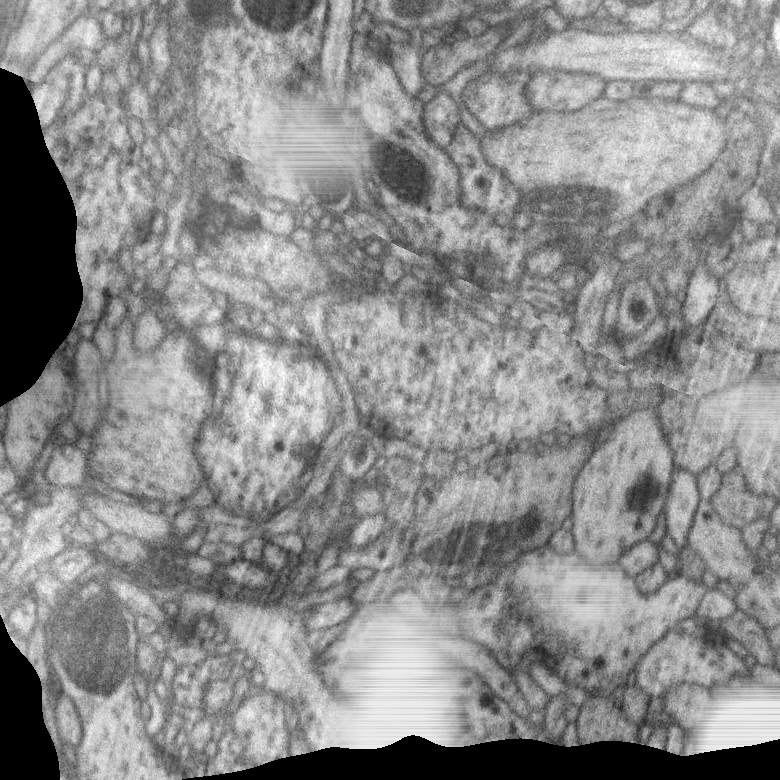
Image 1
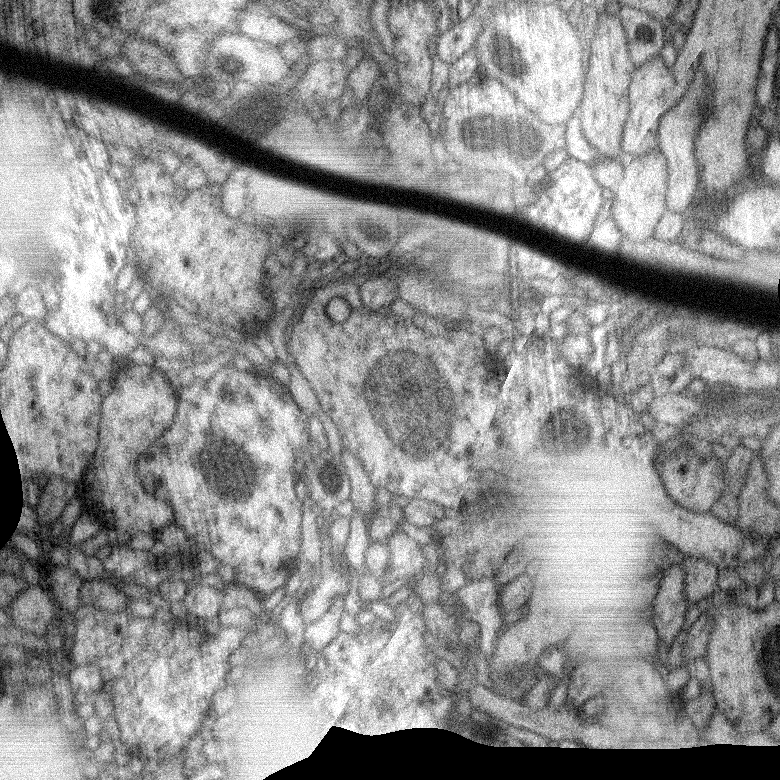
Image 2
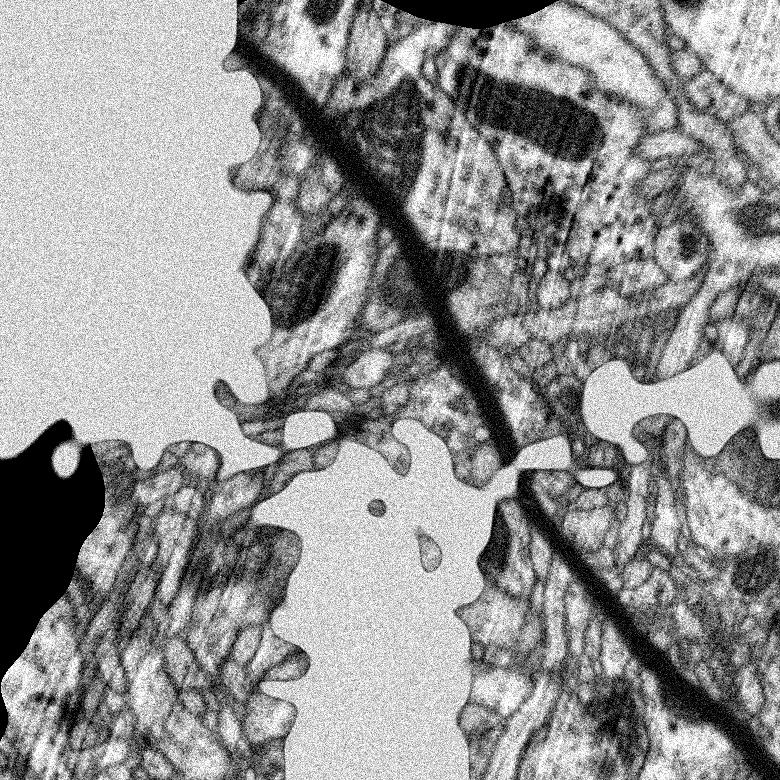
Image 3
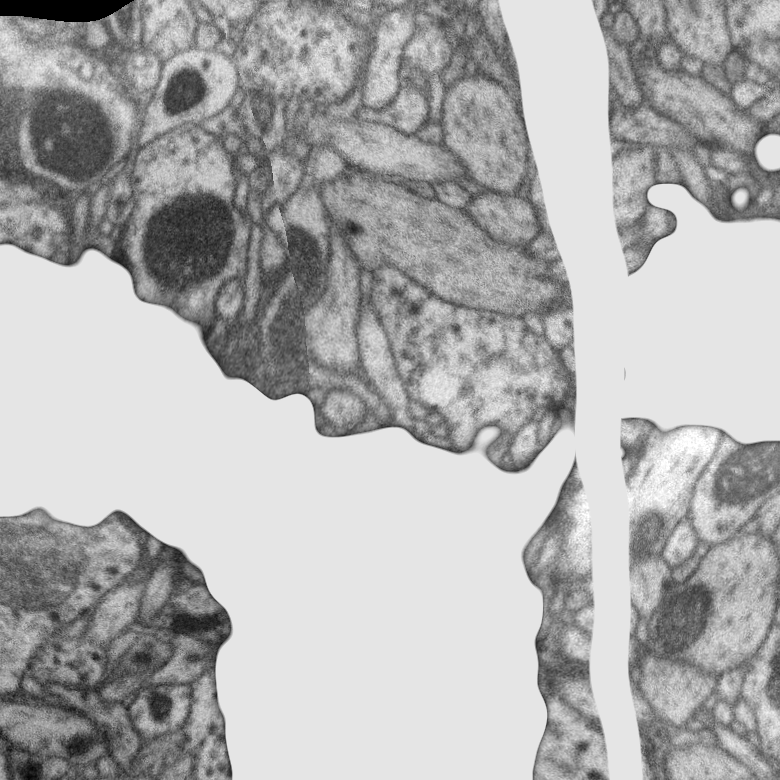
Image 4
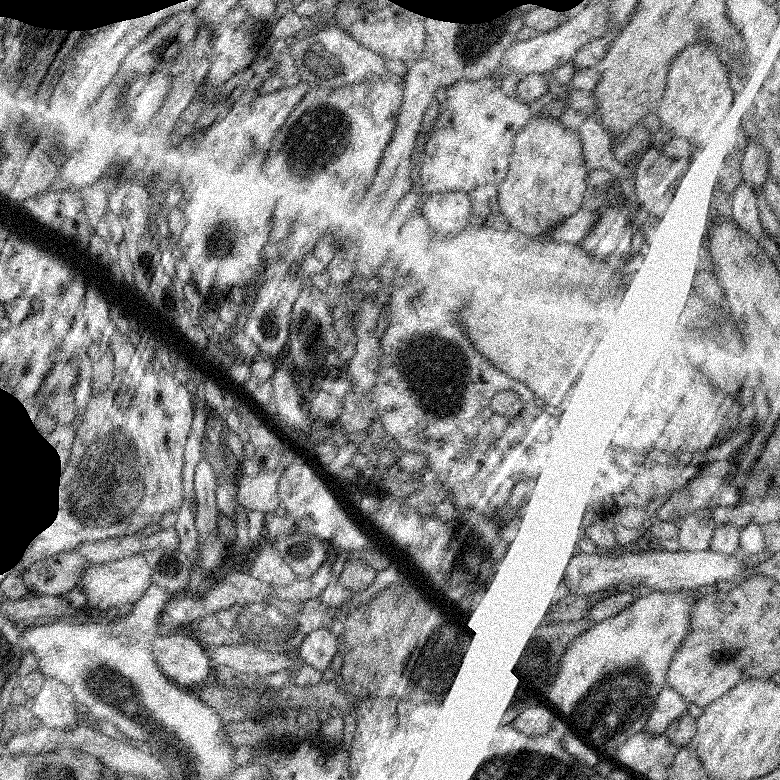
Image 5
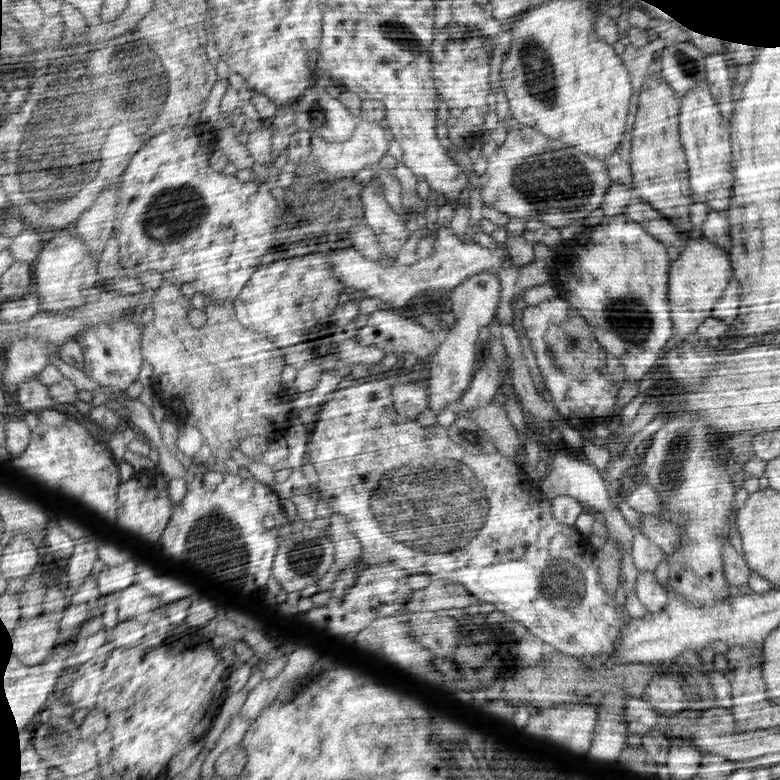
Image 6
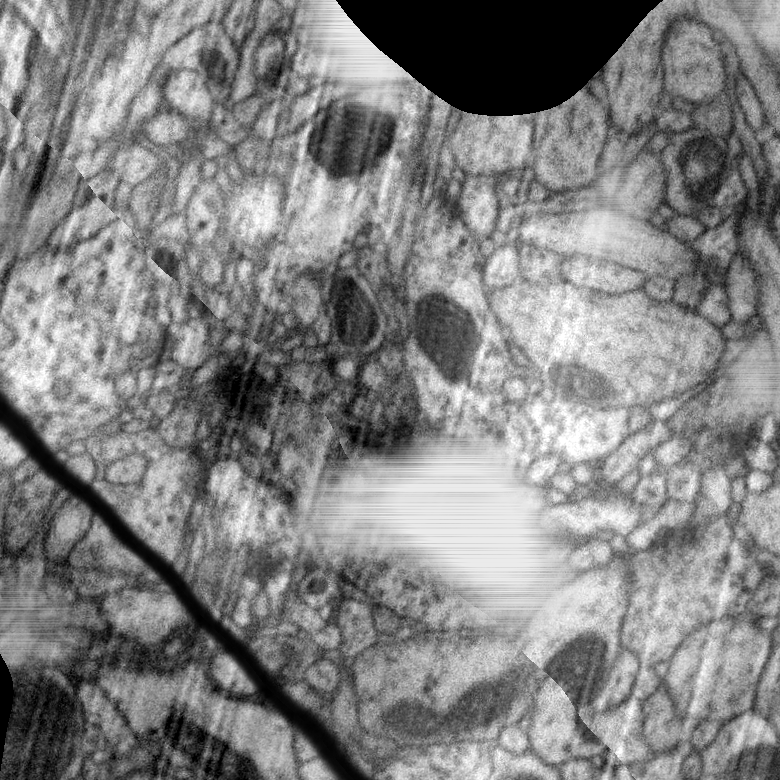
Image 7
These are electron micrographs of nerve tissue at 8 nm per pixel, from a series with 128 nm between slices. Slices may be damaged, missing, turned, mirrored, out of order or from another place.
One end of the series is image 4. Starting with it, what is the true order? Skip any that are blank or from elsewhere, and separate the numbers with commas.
4, 3, 5, 7, 1, 2, 6

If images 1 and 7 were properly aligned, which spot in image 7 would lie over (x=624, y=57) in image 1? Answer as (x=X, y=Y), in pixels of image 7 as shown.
(x=674, y=257)

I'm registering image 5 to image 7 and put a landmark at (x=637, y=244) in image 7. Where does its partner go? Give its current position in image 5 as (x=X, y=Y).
(x=606, y=276)

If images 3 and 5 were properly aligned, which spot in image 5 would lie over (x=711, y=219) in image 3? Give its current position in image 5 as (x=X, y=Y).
(x=141, y=687)

